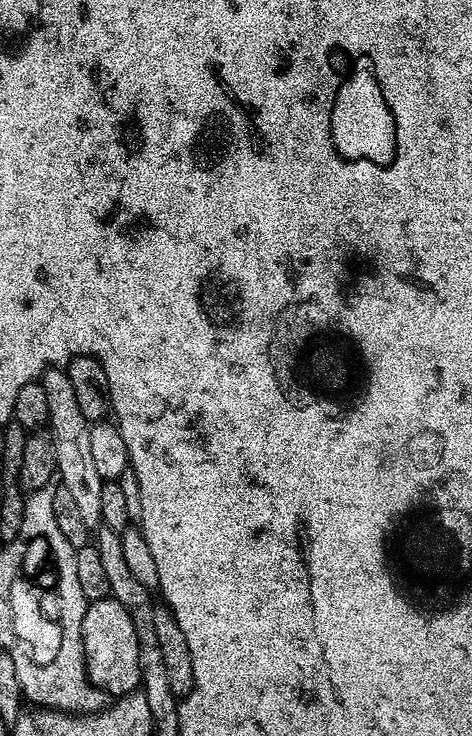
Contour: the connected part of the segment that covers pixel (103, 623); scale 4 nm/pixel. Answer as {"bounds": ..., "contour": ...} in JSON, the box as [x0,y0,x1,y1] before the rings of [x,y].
{"bounds":[81,598,141,698],"contour":[[[111,598],[91,601],[82,619],[81,640],[85,646],[85,670],[93,688],[109,697],[119,698],[141,687],[138,634],[122,602]]]}

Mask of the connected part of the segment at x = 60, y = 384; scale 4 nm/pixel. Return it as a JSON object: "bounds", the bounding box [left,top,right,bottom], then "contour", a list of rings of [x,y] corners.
{"bounds":[40,368,102,530],"contour":[[[60,368],[48,369],[41,376],[40,383],[46,391],[48,430],[52,432],[52,448],[56,451],[55,471],[66,482],[66,490],[70,490],[70,498],[77,504],[78,512],[82,514],[82,522],[86,522],[89,530],[95,529],[102,520],[100,515],[102,481],[94,466],[92,451],[90,451],[90,422],[79,409],[78,398],[67,371]]]}

